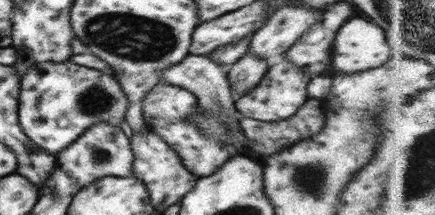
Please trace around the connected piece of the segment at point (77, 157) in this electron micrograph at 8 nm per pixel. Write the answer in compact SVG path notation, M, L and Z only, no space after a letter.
M105 122L88 128L73 144L57 153L57 164L78 186L85 187L105 176L127 178L134 176L133 161L135 155L130 139L118 126Z

